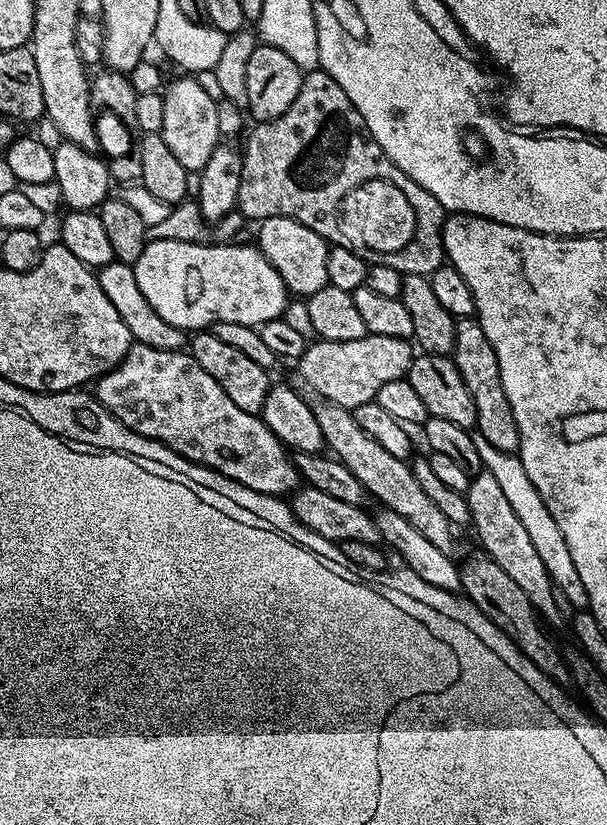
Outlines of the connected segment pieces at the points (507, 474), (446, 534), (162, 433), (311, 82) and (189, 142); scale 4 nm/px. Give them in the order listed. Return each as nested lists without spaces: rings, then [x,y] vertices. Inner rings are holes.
[[[473,431],[472,437],[481,465],[490,474],[494,474],[499,488],[506,493],[510,506],[514,506],[514,514],[518,514],[522,527],[529,532],[530,542],[534,542],[534,550],[538,550],[538,558],[542,558],[542,566],[546,566],[553,585],[561,588],[576,610],[583,609],[588,603],[588,595],[586,586],[582,586],[582,578],[578,578],[574,558],[570,558],[570,546],[566,546],[566,538],[562,538],[562,530],[558,530],[558,522],[554,522],[554,514],[546,510],[546,502],[542,502],[542,494],[534,490],[534,482],[530,482],[530,474],[526,474],[519,455],[516,452],[503,452],[496,446],[490,446],[490,442],[486,442],[486,438],[482,438],[480,432]]]
[[[313,395],[310,403],[314,410],[314,418],[318,418],[318,427],[322,430],[327,451],[335,459],[343,462],[350,474],[358,478],[358,482],[362,482],[369,497],[377,496],[383,507],[394,510],[394,514],[402,514],[402,518],[406,518],[406,522],[410,522],[410,526],[414,526],[414,530],[419,530],[429,542],[434,542],[438,550],[451,553],[454,525],[441,510],[438,510],[422,487],[418,486],[411,467],[405,461],[394,458],[394,454],[390,454],[382,446],[378,446],[378,442],[374,442],[374,438],[370,438],[370,434],[366,434],[366,430],[358,426],[355,415],[349,409],[324,400],[318,395]]]
[[[139,342],[133,343],[119,366],[95,381],[94,395],[111,416],[121,420],[138,435],[157,440],[179,456],[221,472],[226,478],[261,497],[287,497],[301,483],[300,471],[290,459],[289,449],[281,444],[280,439],[267,428],[257,413],[234,406],[226,390],[222,390],[222,386],[218,386],[218,382],[214,382],[214,378],[210,378],[210,374],[206,374],[206,370],[202,370],[202,366],[198,366],[196,359],[187,351],[171,352]]]
[[[322,70],[305,72],[302,90],[298,90],[298,98],[294,98],[290,110],[286,110],[286,114],[282,114],[282,118],[274,118],[265,124],[256,124],[253,129],[252,133],[250,133],[251,131],[247,133],[248,141],[242,144],[244,153],[242,186],[238,186],[238,202],[236,203],[239,215],[249,216],[253,222],[279,216],[294,218],[298,222],[302,222],[302,226],[310,226],[310,230],[314,230],[323,240],[327,240],[329,245],[338,248],[355,248],[364,254],[373,252],[376,255],[373,257],[382,258],[383,263],[401,270],[407,269],[406,266],[411,260],[421,260],[422,263],[431,265],[433,263],[431,260],[436,255],[439,257],[443,253],[446,209],[440,205],[438,198],[434,198],[434,194],[422,190],[422,186],[418,186],[418,182],[414,182],[406,174],[402,174],[402,170],[398,170],[398,166],[394,166],[394,162],[390,162],[390,158],[384,153],[382,146],[378,146],[378,142],[374,142],[366,122],[362,122],[362,114],[358,114],[358,110],[354,110],[354,102],[350,102],[350,98],[346,98],[346,90],[342,90],[342,86],[338,86],[338,82],[334,82],[334,78],[330,78],[330,74],[326,74]],[[375,184],[376,196],[372,192],[360,192],[357,196],[352,196],[359,189],[368,190]]]
[[[188,74],[181,77],[181,80],[174,81],[172,85],[169,83],[163,89],[164,117],[159,135],[163,136],[166,146],[170,146],[171,152],[178,157],[178,162],[182,162],[182,166],[186,166],[189,172],[199,172],[222,140],[218,130],[216,100],[196,81],[199,79]]]

